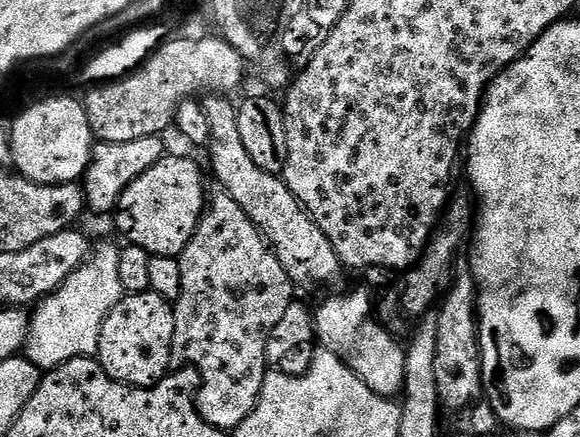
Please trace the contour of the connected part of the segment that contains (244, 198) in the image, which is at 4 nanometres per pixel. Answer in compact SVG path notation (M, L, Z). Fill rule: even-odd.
M209 96L204 99L202 106L207 112L207 120L211 127L211 140L207 147L210 154L209 160L214 170L213 174L221 184L220 189L231 196L233 200L246 212L249 219L260 228L266 242L272 246L277 253L277 258L283 264L283 268L293 279L294 283L305 286L329 286L337 277L343 273L343 267L334 246L317 224L315 224L308 213L299 204L296 196L287 188L284 179L276 174L263 172L255 160L247 153L247 148L240 139L237 109L234 103L225 96Z

